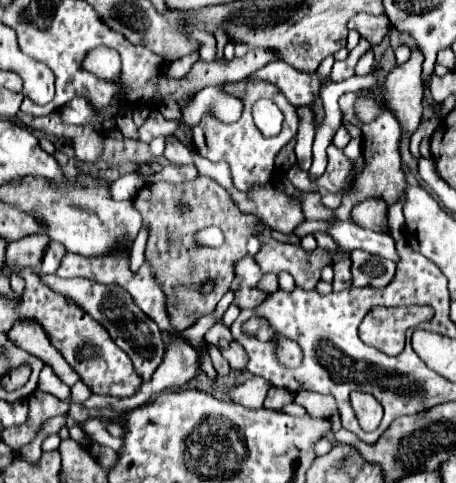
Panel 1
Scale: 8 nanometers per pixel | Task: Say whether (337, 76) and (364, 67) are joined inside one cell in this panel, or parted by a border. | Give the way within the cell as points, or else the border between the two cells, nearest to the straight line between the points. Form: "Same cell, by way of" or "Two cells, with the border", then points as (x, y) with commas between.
Two cells, with the border (355, 75), (355, 69), (358, 60), (360, 60), (360, 58), (367, 52), (367, 49), (370, 49), (372, 47)

